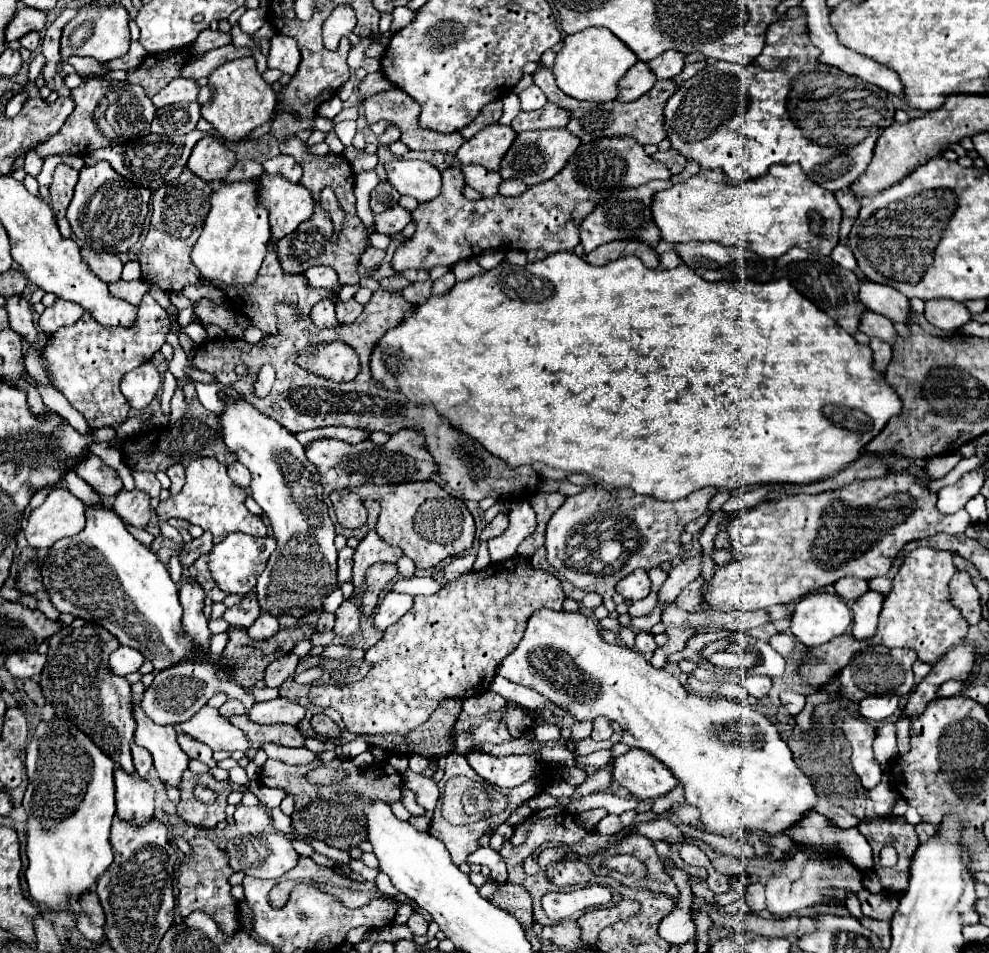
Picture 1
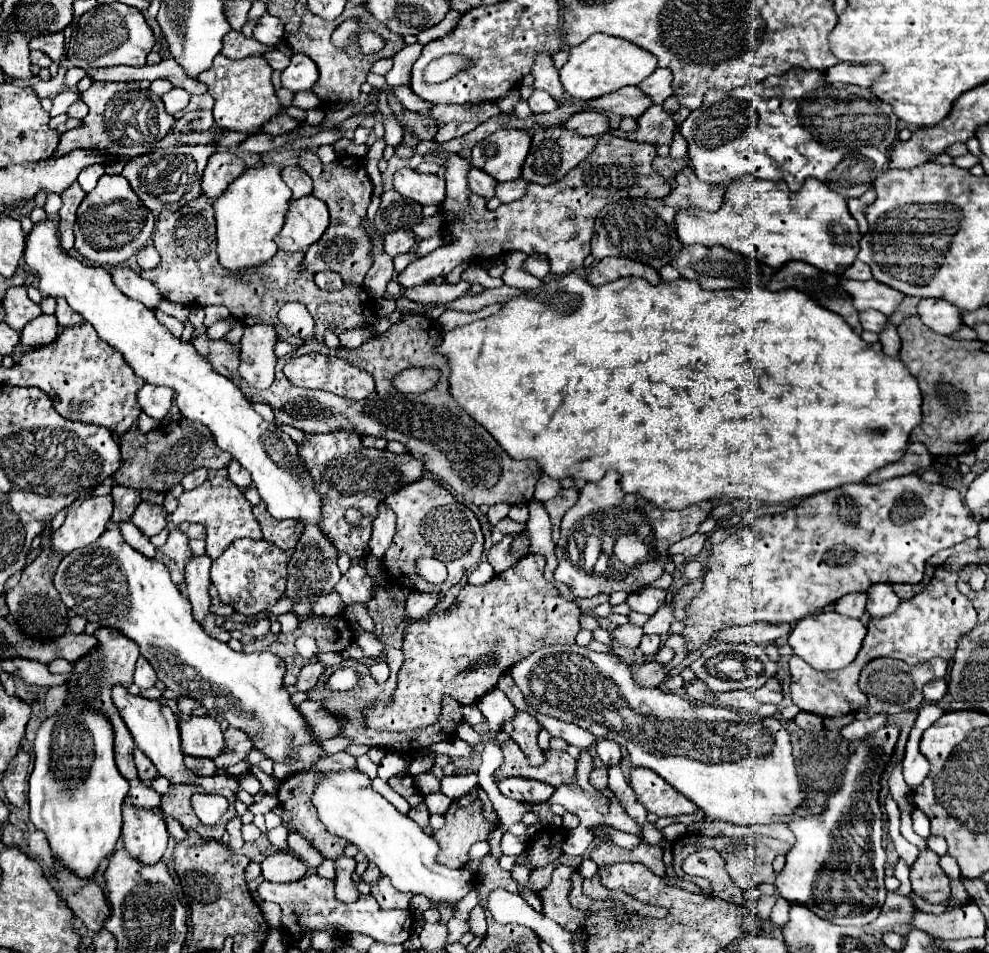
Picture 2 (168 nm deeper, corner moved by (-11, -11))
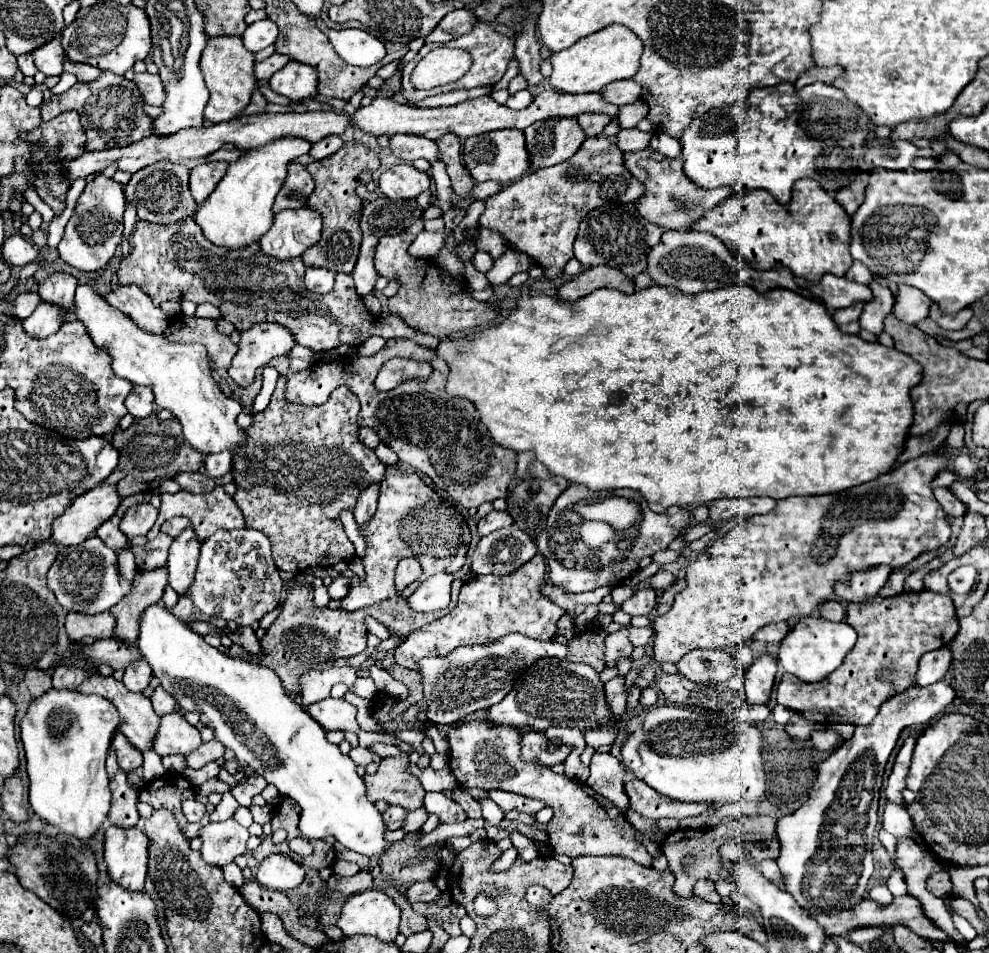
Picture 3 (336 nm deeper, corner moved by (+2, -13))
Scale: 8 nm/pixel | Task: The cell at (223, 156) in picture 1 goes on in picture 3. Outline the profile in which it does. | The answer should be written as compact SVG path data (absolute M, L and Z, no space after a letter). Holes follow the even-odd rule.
M202 162L190 170L190 190L192 198L198 204L212 194L216 184L226 174L226 168L228 168L226 162Z

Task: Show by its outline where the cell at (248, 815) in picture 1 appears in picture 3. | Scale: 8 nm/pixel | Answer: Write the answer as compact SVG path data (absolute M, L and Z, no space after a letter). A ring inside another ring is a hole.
M236 820L206 824L200 830L200 838L204 840L204 846L200 850L204 862L212 866L224 866L232 862L236 856L246 852L248 836L248 828L240 826Z

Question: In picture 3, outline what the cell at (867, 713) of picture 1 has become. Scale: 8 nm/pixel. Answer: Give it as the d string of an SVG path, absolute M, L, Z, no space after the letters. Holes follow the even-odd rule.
M826 728L826 730L816 730L812 732L812 742L818 750L836 750L840 744L842 744L842 736L838 732L834 732L832 728Z

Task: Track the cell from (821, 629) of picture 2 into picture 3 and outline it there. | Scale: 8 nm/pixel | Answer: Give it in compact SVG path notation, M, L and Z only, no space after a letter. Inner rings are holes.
M822 616L800 618L778 646L778 660L786 672L804 682L818 682L834 672L856 644L856 630L846 622L828 622Z

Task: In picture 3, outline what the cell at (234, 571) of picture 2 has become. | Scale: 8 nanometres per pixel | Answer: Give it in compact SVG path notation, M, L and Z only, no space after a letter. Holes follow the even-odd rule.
M218 530L202 542L196 580L188 596L194 606L208 616L234 620L240 626L258 622L280 604L284 580L272 560L270 542L258 530Z

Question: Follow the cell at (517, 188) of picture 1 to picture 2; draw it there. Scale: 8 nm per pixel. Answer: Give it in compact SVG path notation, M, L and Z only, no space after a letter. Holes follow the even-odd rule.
M523 178L511 180L511 182L501 182L495 188L495 196L501 202L513 202L513 200L519 200L525 194L525 186L527 186L527 182Z

